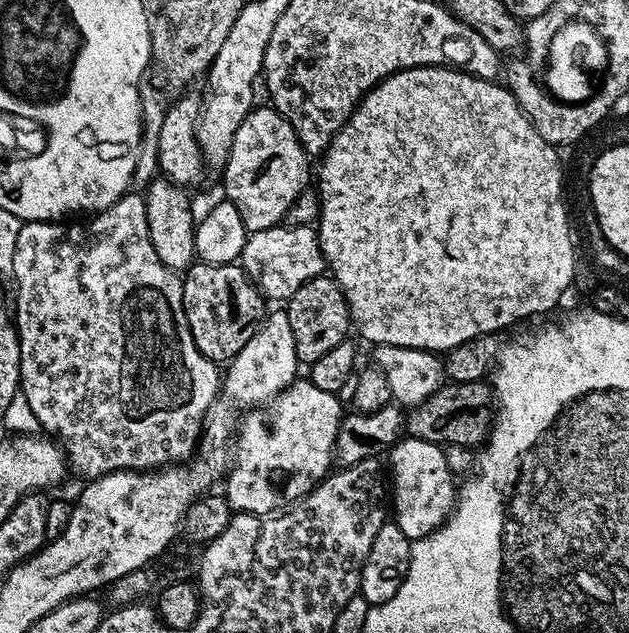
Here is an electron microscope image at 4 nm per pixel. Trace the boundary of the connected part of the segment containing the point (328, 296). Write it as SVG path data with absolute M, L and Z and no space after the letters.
M320 277L305 281L291 299L286 300L285 310L289 317L289 326L293 329L293 345L297 345L297 357L300 364L310 365L324 353L329 353L333 345L348 338L347 330L352 330L351 310L341 293L341 289L330 277Z

